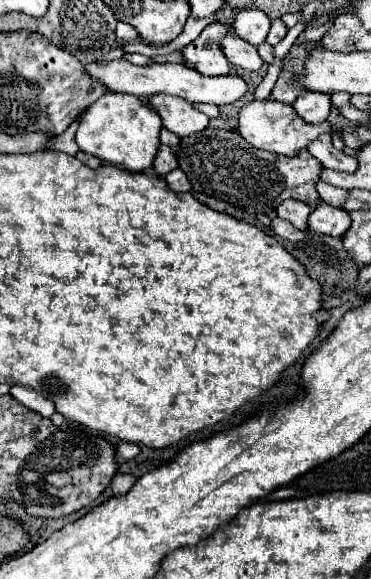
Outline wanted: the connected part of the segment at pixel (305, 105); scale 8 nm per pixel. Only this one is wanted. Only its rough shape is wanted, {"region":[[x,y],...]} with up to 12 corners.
{"region":[[315,91],[293,109],[307,123],[327,121],[331,97]]}

